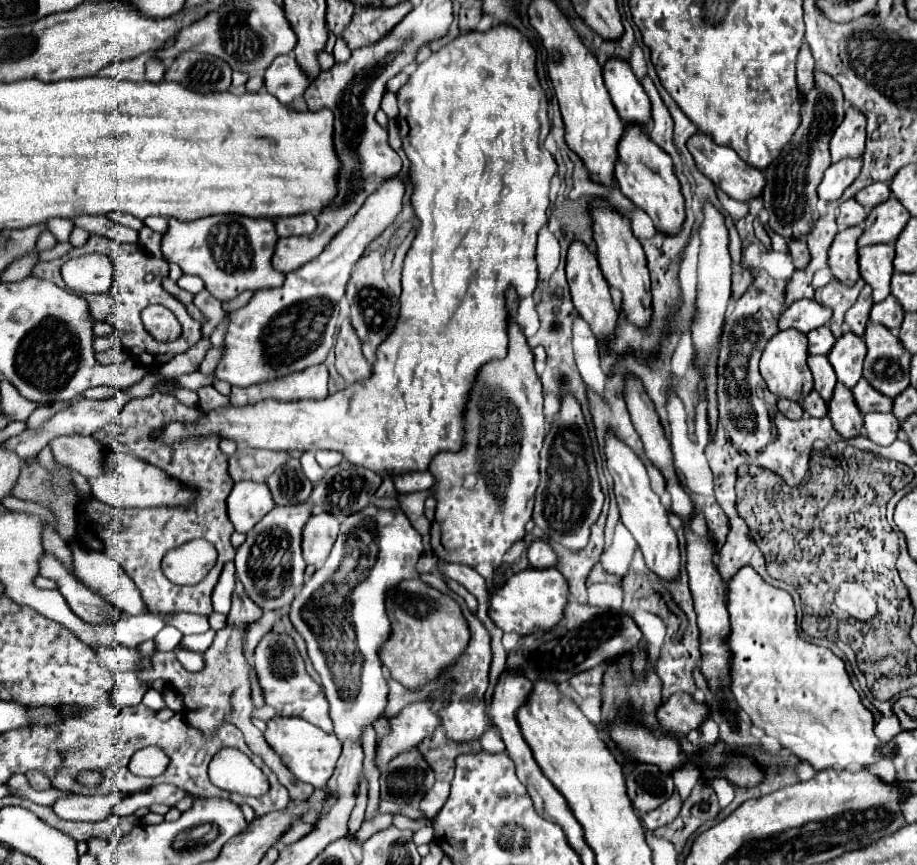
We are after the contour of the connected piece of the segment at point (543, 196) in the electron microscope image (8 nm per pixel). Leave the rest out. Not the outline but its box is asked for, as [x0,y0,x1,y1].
[155,25,557,475]

